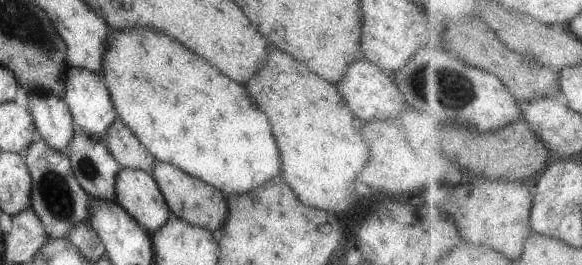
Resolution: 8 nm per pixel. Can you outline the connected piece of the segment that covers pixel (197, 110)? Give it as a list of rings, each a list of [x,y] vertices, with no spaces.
[[[147,28],[115,32],[115,38],[109,40],[109,48],[103,56],[101,78],[111,95],[118,118],[135,133],[156,160],[173,164],[211,184],[226,198],[247,194],[281,174],[281,156],[271,134],[273,128],[269,118],[257,108],[247,90],[227,76],[221,76],[211,68],[211,64],[183,48],[183,44],[169,40],[169,36],[155,34]]]

